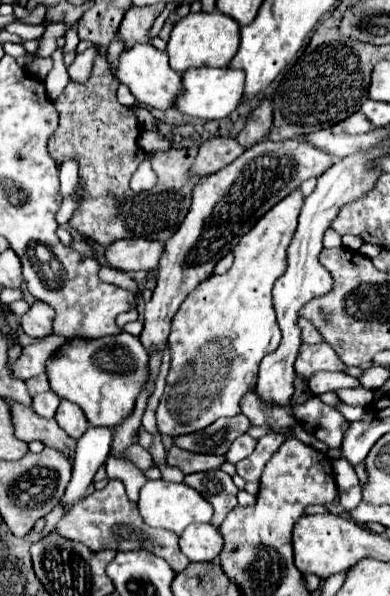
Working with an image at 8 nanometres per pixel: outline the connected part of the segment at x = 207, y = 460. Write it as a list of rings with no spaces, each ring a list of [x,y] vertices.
[[[171,447],[167,451],[167,463],[179,467],[183,473],[211,471],[211,469],[221,467],[225,461],[227,459],[223,455],[201,455],[201,453],[183,451],[183,449],[177,449],[177,447]]]

